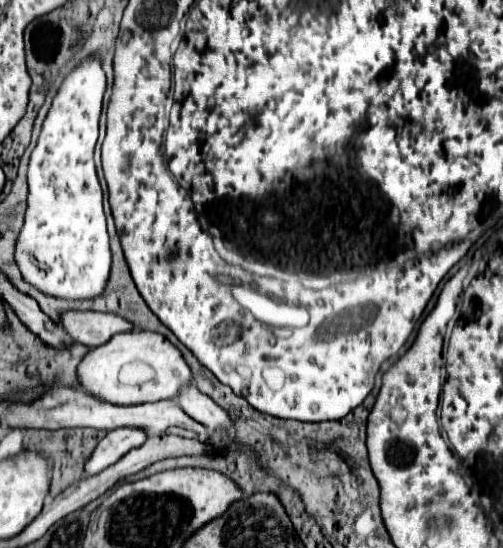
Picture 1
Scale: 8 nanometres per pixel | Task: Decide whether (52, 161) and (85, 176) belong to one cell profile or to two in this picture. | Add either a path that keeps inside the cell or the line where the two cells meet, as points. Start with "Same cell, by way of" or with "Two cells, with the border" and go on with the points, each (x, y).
Same cell, by way of (66, 170)

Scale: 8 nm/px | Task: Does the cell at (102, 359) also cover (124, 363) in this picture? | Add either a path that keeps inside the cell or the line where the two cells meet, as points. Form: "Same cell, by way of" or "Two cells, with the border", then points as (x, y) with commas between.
Same cell, by way of (113, 360)

